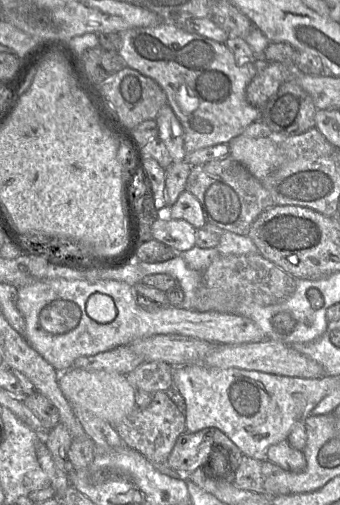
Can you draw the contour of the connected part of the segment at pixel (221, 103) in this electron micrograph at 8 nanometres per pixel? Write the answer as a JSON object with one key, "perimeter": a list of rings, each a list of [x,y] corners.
{"perimeter":[[[162,22],[155,27],[137,27],[122,32],[118,53],[126,66],[153,79],[164,90],[169,106],[183,127],[187,154],[218,144],[228,144],[236,136],[242,135],[250,124],[260,120],[261,109],[253,107],[246,99],[246,88],[256,74],[254,59],[237,60],[224,43]]]}

